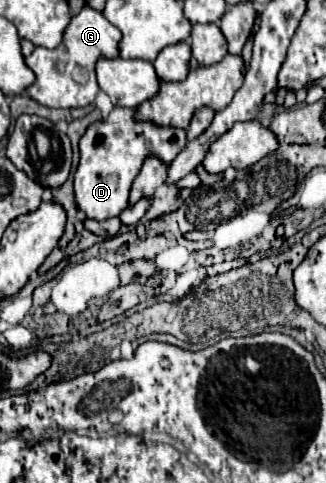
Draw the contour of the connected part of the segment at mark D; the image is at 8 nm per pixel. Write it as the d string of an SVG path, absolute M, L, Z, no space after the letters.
M114 107L112 113L88 127L86 135L80 139L80 165L74 175L74 193L78 207L88 219L104 221L118 217L128 207L128 193L134 177L142 169L146 157L158 157L166 167L186 145L184 129L158 127L154 123L134 121L134 109Z

